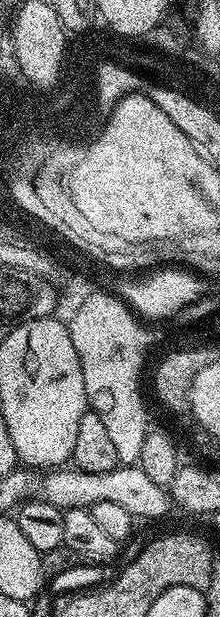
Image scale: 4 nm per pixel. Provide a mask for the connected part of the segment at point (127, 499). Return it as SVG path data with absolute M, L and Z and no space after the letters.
M121 463L110 471L82 471L75 467L57 467L41 472L38 477L39 500L59 509L91 509L94 503L118 503L130 511L133 519L164 517L170 510L170 493L154 483L136 463Z

